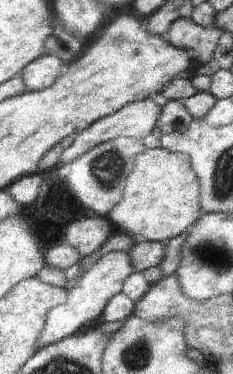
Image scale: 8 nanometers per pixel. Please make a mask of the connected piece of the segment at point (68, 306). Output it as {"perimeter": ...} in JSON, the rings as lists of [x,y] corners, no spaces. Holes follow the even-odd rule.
{"perimeter":[[[113,251],[103,255],[88,271],[84,272],[77,284],[68,288],[66,286],[66,298],[62,304],[52,307],[45,318],[45,328],[42,334],[42,344],[46,346],[60,342],[62,339],[73,335],[76,331],[89,328],[93,320],[103,314],[109,300],[121,292],[128,276],[135,271],[130,263],[130,252]],[[50,340],[50,342],[48,342]]]}

